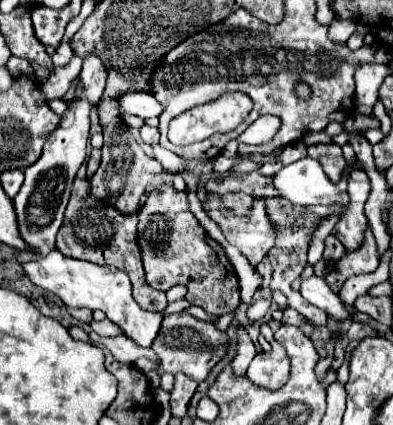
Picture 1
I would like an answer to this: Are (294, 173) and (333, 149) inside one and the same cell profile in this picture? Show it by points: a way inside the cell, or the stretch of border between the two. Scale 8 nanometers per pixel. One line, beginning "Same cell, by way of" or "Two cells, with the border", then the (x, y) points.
Two cells, with the border (308, 155), (319, 161), (325, 174), (330, 176), (330, 179), (337, 185)

